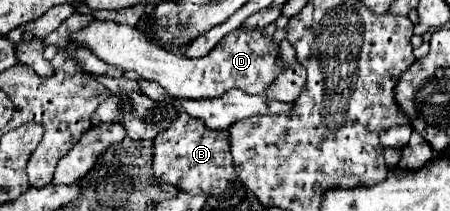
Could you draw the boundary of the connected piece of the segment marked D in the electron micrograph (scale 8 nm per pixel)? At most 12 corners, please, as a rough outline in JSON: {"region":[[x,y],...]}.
{"region":[[135,27],[75,33],[105,63],[179,99],[265,97],[285,63],[263,29],[239,27],[201,59]]}

